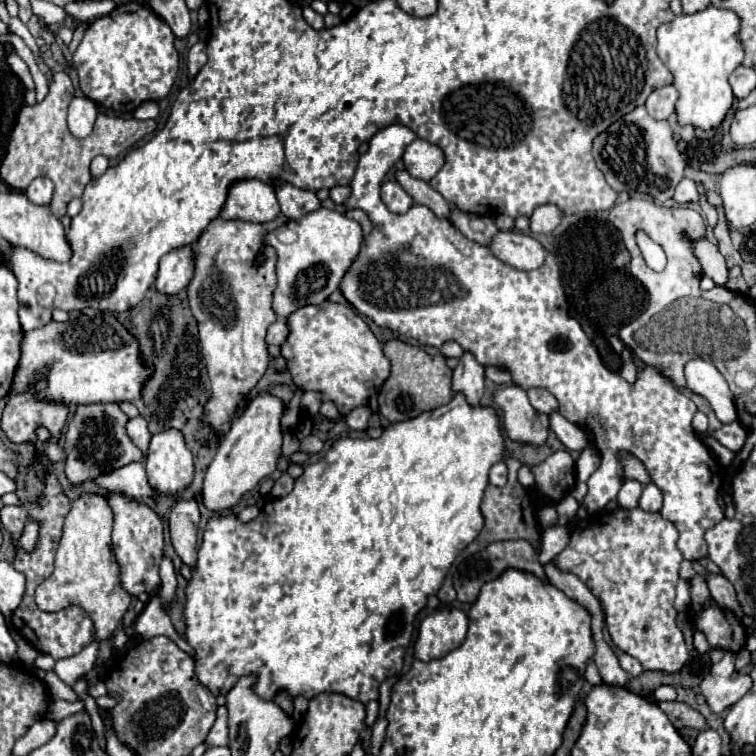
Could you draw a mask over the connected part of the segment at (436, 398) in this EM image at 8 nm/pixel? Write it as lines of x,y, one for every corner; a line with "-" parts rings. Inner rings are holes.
387,341
383,345
385,357
391,361
391,375
379,391
379,413
391,423
413,419
425,411
447,405
451,395
451,369
443,355
427,355
423,349
405,345
403,341

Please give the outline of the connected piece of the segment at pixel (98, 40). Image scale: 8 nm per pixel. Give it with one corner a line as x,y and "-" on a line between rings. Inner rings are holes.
139,3
115,7
109,15
89,23
73,55
81,91
91,101
119,113
131,113
137,109
135,105
167,97
179,65
173,41
175,35
169,31
169,25
149,7

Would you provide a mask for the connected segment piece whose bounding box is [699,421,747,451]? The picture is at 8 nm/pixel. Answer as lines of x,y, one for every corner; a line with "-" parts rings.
733,421
733,423
727,423
727,425
721,425
717,431
705,431
705,433
699,433
699,437
713,437
717,439
723,447
731,449
731,451
739,451
745,443
745,437
747,437
747,429
739,423
739,421

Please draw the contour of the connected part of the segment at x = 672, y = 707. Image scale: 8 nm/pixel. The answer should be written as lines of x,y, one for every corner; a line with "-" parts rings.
679,701
659,703
659,707
667,713
669,721
677,729
681,729
681,727
693,727
693,729
699,729
699,731
705,729
705,717
699,711
695,711
693,707
685,705
685,703
679,703

